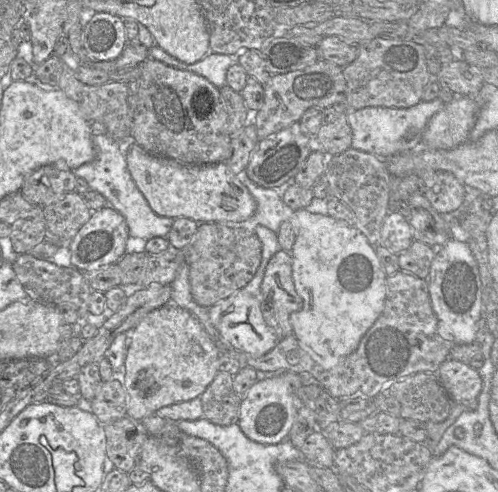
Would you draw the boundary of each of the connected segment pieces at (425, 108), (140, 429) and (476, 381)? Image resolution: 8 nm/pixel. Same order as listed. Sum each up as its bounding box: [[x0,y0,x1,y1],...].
[[346,98,444,160],[104,416,149,473],[437,359,482,402]]

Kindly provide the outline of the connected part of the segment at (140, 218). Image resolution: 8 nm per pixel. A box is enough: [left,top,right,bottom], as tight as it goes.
[73,135,174,240]

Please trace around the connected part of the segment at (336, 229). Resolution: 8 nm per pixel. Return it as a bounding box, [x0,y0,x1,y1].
[290,209,387,369]

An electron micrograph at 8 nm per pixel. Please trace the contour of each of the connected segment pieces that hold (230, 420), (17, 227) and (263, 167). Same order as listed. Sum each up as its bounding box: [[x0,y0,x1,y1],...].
[[201,371,241,425],[10,219,47,254],[246,122,312,189]]

